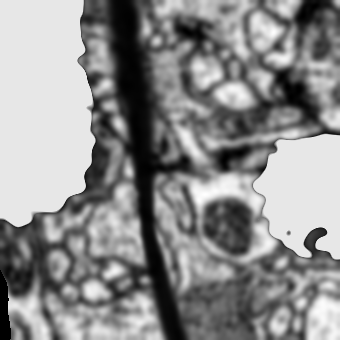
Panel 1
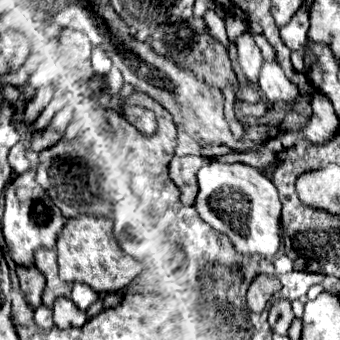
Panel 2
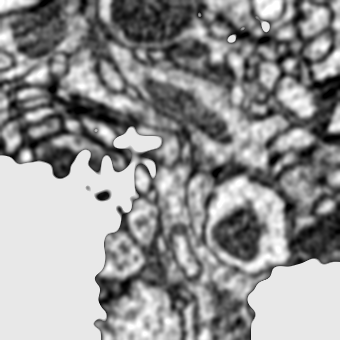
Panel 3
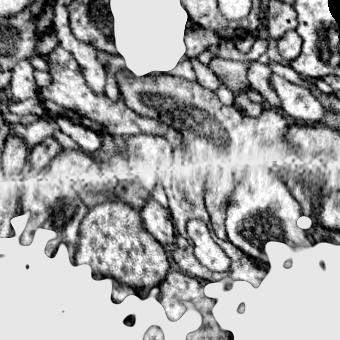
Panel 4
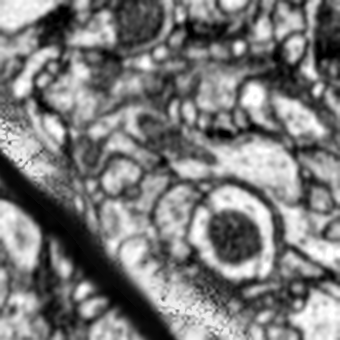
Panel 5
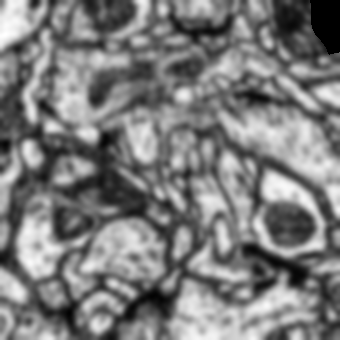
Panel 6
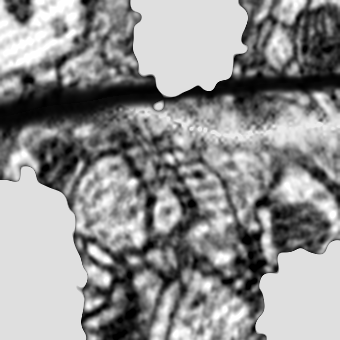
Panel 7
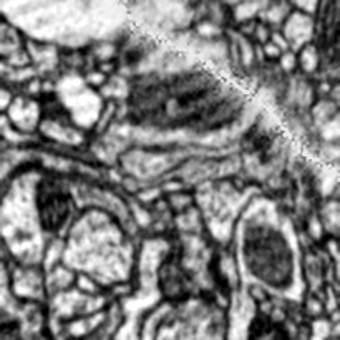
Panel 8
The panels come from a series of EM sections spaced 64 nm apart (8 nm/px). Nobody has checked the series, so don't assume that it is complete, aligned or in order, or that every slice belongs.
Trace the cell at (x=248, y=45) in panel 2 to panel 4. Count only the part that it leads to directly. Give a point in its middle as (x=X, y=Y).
(x=259, y=74)

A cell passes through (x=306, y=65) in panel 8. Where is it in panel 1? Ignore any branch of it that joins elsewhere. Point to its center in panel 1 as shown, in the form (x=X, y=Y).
(x=280, y=61)

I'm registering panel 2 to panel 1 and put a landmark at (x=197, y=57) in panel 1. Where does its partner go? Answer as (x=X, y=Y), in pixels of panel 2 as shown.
(x=232, y=28)

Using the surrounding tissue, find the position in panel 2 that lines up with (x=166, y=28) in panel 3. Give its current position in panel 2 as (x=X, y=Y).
(x=162, y=8)

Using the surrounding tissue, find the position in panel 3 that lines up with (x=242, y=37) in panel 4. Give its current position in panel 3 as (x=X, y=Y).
(x=270, y=41)

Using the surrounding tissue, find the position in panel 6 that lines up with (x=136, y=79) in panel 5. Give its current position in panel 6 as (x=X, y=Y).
(x=125, y=67)

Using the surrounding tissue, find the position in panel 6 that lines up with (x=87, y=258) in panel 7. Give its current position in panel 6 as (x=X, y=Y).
(x=104, y=289)

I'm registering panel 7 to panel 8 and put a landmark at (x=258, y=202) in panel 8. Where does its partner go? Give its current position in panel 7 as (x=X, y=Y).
(x=295, y=183)

